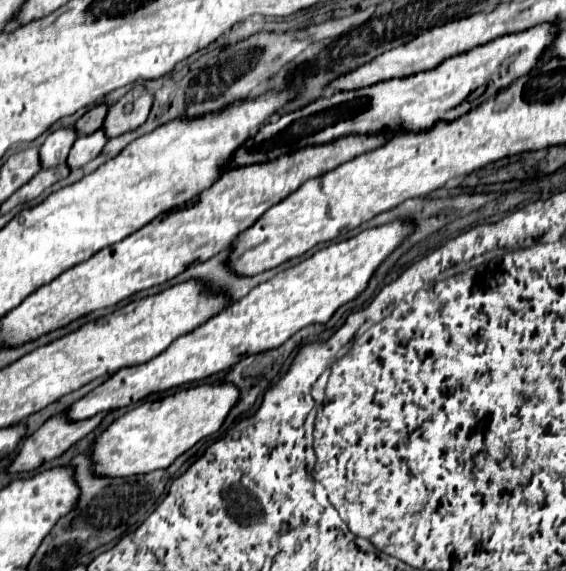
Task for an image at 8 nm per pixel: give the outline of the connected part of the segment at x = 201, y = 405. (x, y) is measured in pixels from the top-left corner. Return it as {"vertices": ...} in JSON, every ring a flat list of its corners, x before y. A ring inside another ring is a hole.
{"vertices":[[230,383,196,385,158,401,148,401,112,421,92,443,92,471,100,477,132,477,170,467,202,437,216,433,228,411,238,401,238,389]]}

